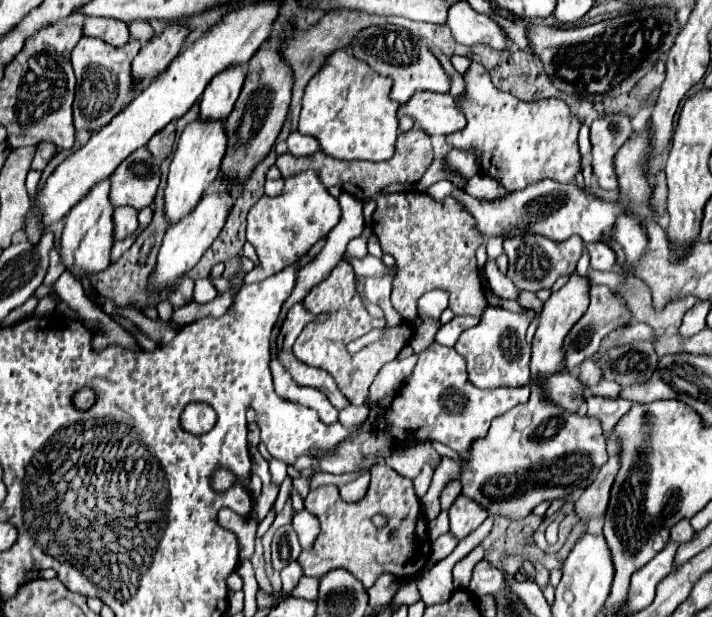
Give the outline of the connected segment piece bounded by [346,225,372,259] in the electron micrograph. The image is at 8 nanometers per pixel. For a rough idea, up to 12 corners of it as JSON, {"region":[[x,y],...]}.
{"region":[[366,225],[360,237],[348,243],[346,255],[366,257],[372,229]]}

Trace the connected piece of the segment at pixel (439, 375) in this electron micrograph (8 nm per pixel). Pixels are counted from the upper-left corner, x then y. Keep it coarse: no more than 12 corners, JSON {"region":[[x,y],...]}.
{"region":[[432,343],[380,417],[398,443],[466,451],[530,387],[478,389]]}

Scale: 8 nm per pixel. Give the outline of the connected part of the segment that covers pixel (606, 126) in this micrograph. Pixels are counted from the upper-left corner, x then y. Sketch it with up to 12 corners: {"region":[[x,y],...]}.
{"region":[[630,117],[590,125],[592,169],[602,189],[616,189],[612,159],[632,137]]}

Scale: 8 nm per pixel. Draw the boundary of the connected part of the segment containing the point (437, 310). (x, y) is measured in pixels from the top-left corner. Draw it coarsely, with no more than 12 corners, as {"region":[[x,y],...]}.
{"region":[[428,291],[418,299],[420,319],[438,321],[448,307],[446,291]]}

